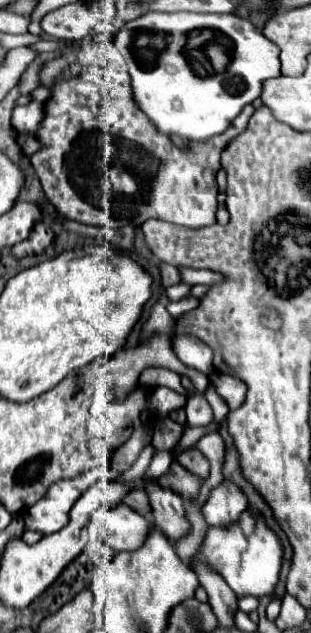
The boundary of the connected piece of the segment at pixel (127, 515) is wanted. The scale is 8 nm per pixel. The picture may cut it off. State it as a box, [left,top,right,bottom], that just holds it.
[89,504,151,552]

